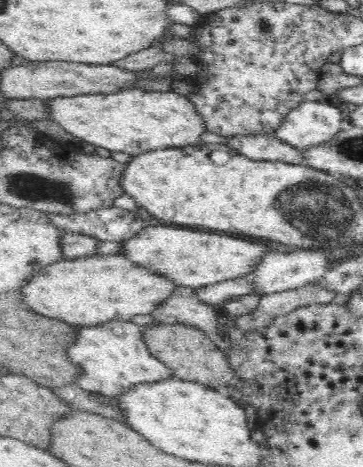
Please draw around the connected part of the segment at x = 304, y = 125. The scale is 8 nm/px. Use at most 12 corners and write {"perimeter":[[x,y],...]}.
{"perimeter":[[304,101],[275,135],[304,152],[326,147],[347,116]]}

